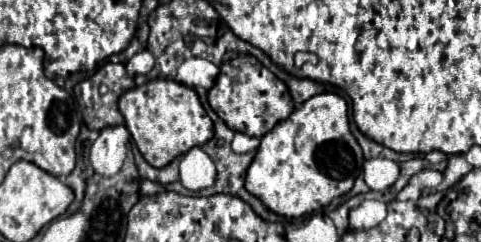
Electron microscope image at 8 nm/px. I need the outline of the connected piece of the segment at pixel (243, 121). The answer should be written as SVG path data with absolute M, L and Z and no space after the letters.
M239 56L221 66L221 74L209 90L209 104L231 130L255 138L265 136L277 122L285 120L293 112L289 88L255 56Z

